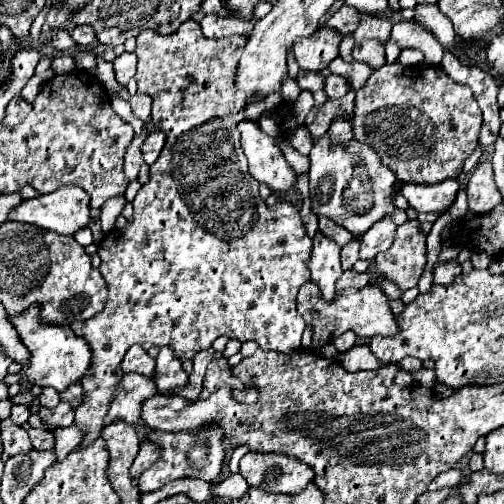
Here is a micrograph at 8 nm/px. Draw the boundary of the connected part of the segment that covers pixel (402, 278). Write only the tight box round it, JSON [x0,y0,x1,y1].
[375,220,427,290]

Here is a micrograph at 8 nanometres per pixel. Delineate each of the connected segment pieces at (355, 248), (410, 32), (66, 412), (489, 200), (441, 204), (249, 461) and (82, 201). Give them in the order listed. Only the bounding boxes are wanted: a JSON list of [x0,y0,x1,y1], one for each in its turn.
[[341,240,359,270],[391,22,443,66],[39,402,73,428],[467,160,502,214],[401,180,459,212],[239,452,313,494],[9,186,91,236]]

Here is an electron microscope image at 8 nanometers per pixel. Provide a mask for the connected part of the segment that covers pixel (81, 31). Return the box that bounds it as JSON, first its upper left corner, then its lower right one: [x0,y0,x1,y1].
[71,26,95,46]

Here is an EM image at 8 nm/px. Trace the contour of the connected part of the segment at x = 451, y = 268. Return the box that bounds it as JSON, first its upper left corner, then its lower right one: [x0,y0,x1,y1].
[433,262,461,284]

